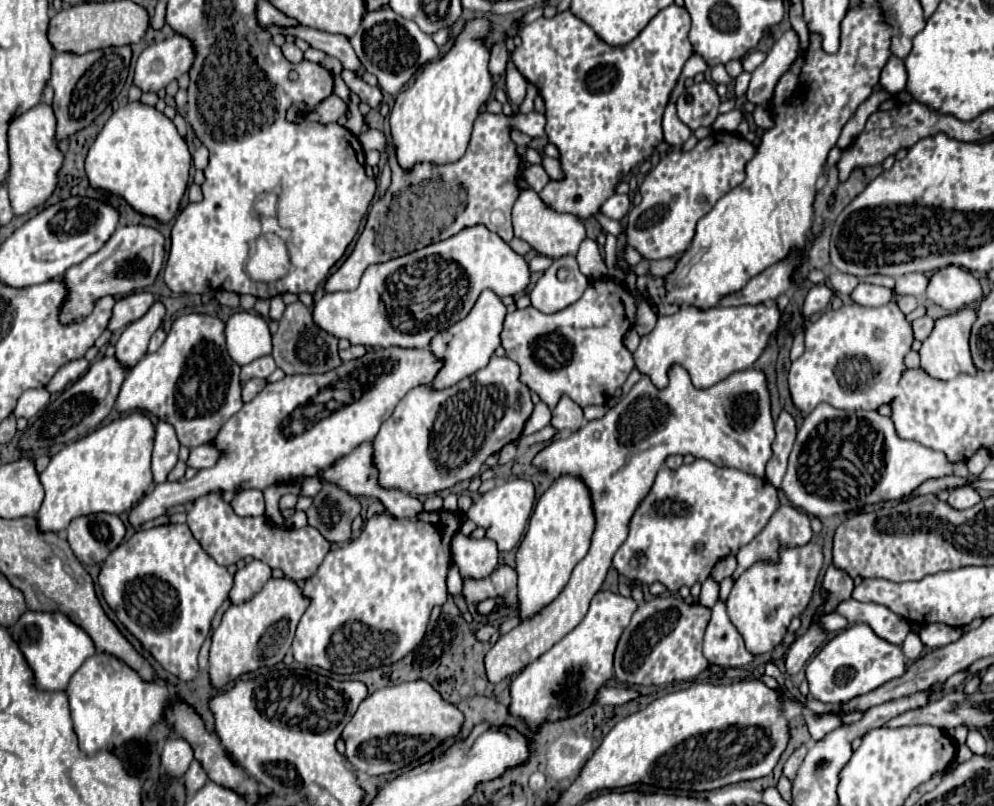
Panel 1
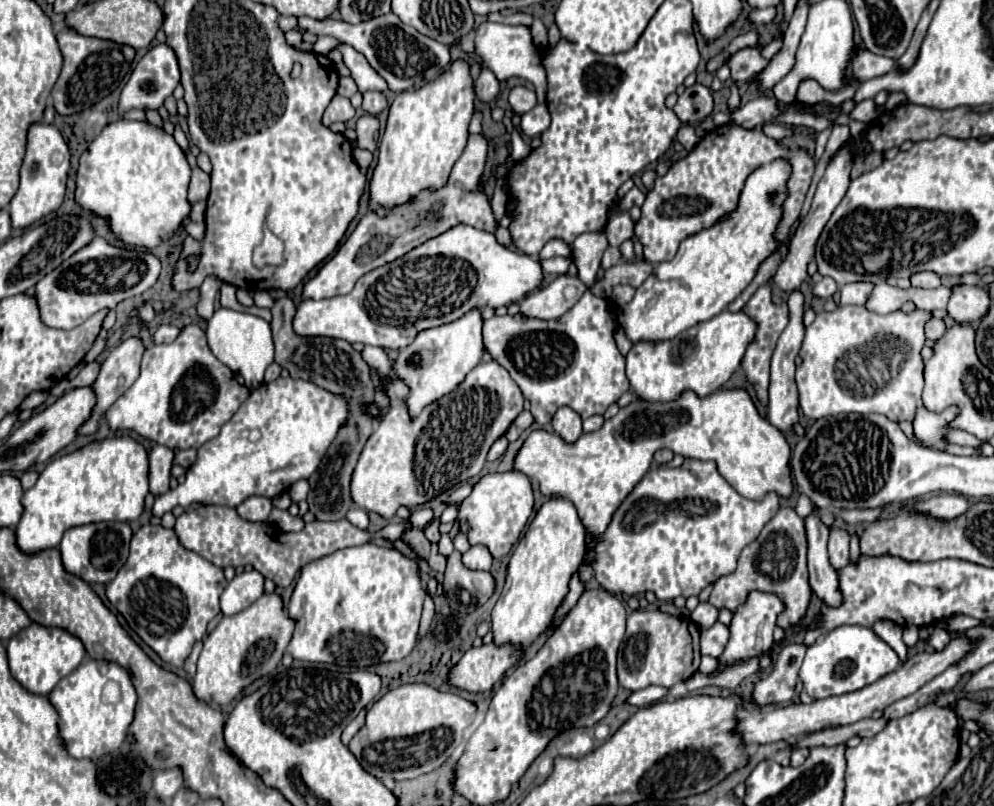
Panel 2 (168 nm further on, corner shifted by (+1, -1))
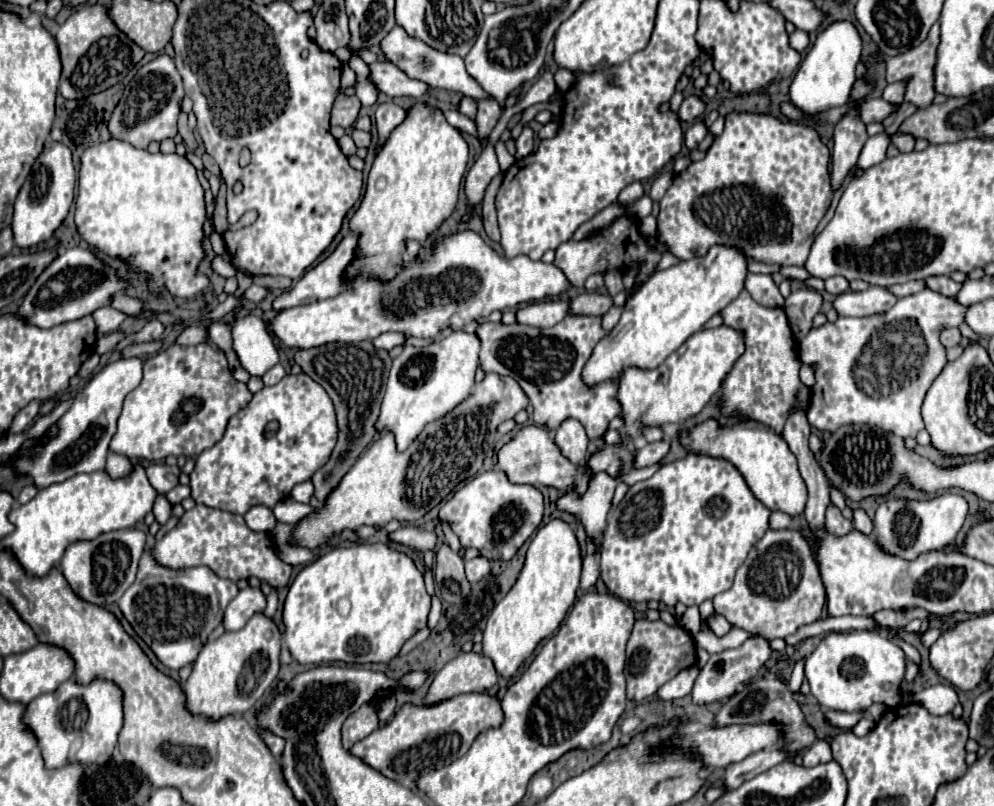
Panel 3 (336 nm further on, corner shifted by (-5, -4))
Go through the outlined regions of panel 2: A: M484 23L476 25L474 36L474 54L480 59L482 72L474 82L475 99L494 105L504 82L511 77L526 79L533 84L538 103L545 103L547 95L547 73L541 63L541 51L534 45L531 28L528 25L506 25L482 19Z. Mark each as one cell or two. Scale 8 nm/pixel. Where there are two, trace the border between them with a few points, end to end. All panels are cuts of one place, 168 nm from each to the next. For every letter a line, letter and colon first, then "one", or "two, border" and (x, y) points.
A: two, border (482, 70), (488, 69), (502, 84)

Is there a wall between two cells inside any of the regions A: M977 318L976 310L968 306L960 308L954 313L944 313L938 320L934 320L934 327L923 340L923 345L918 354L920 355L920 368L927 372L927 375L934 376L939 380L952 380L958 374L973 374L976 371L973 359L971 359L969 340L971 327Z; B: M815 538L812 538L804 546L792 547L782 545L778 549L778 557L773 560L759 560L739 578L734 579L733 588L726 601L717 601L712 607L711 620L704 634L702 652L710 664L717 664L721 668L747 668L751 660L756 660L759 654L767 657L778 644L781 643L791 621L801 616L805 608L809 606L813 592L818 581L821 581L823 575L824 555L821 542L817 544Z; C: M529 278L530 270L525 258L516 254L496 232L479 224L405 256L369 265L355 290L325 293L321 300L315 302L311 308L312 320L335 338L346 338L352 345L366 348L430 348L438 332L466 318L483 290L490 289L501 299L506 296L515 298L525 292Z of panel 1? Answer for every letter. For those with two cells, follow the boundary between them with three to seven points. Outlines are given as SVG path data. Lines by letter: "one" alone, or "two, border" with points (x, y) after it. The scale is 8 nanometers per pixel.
A: one
B: two, border (725, 602), (725, 610), (730, 623), (742, 638), (744, 646), (756, 656)
C: one

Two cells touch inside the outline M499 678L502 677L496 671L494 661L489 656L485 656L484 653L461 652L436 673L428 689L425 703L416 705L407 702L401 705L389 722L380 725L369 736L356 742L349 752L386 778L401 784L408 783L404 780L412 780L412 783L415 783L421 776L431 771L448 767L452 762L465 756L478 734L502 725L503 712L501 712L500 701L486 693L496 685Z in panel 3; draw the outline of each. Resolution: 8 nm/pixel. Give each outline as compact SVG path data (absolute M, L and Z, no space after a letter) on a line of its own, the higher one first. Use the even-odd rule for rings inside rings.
M461 652L441 668L428 689L425 703L437 704L466 693L486 693L499 681L494 661L484 653Z
M488 693L460 694L431 705L407 702L397 709L389 722L356 742L349 752L390 780L415 783L421 776L448 767L465 756L478 734L500 727L502 721L499 699Z

